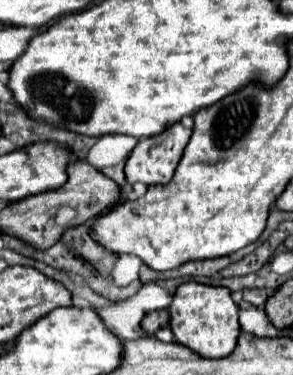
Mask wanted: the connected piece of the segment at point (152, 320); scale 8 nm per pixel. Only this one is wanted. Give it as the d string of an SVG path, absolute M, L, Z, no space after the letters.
M156 310L156 312L150 312L148 316L144 316L144 320L142 320L142 328L144 328L146 332L154 334L158 328L168 326L168 322L170 322L170 314L168 314L168 310Z

